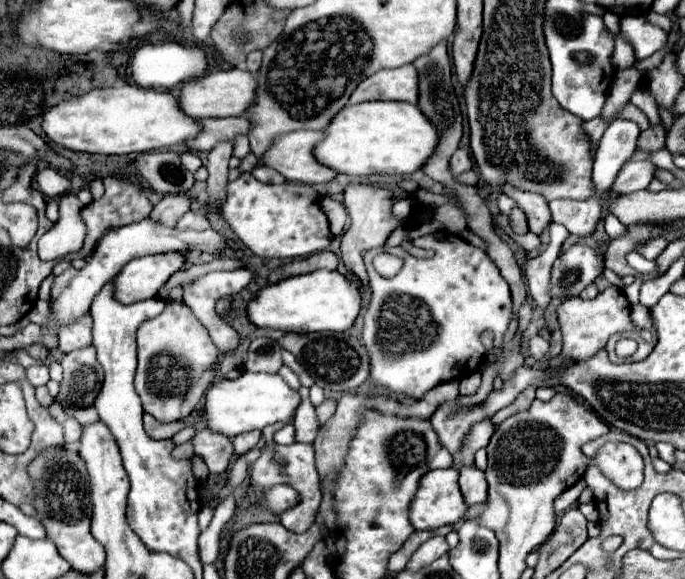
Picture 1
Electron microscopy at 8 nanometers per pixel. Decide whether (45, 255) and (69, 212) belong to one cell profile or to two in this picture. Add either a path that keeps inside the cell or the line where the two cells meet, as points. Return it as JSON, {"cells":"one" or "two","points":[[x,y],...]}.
{"cells":"one","points":[[60,234]]}

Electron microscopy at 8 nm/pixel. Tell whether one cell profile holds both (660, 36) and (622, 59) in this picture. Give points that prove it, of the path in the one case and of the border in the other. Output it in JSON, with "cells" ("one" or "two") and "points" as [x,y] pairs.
{"cells":"two","points":[[621,34],[623,35],[623,38],[634,48],[634,53],[637,60]]}

